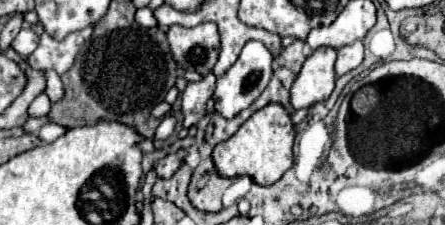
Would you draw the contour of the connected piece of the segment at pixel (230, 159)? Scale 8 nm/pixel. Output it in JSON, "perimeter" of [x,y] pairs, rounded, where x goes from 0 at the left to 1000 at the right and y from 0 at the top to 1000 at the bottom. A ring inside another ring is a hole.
{"perimeter":[[[600,462],[596,480],[578,489],[515,622],[492,631],[479,667],[479,720],[488,764],[506,791],[524,782],[564,782],[578,818],[613,818],[622,809],[654,738],[658,738],[658,613],[663,560],[654,542],[649,489],[631,462]]]}

